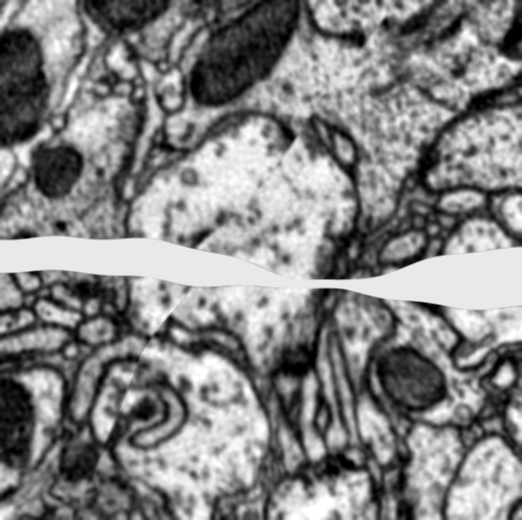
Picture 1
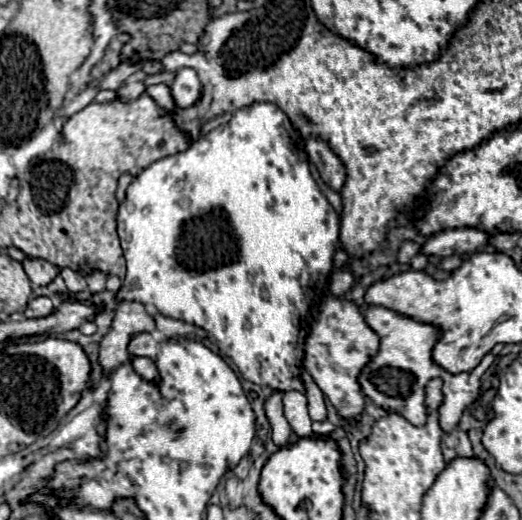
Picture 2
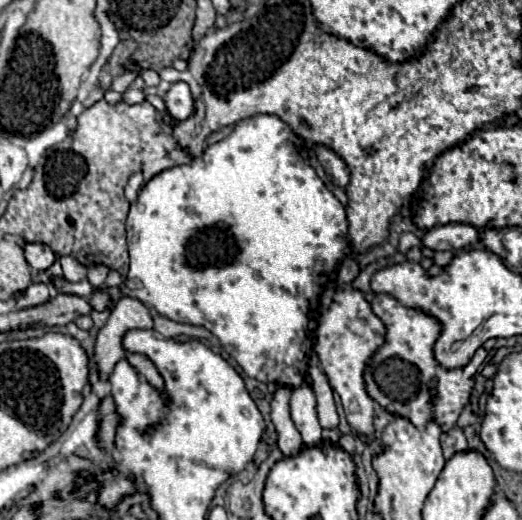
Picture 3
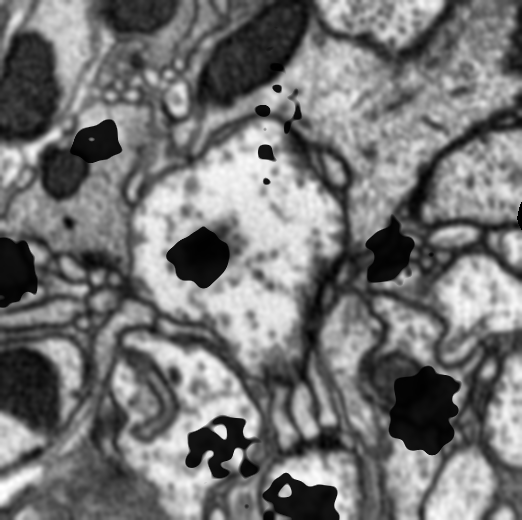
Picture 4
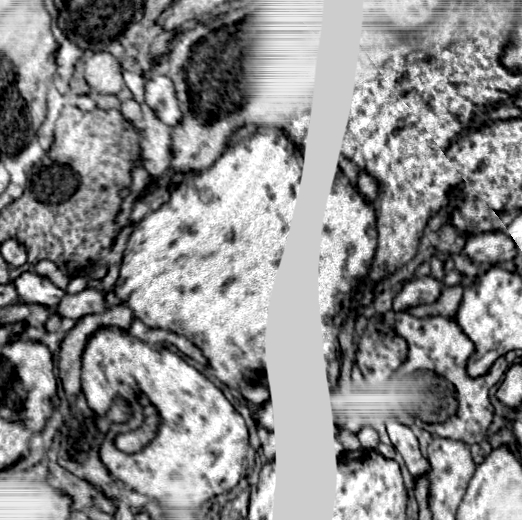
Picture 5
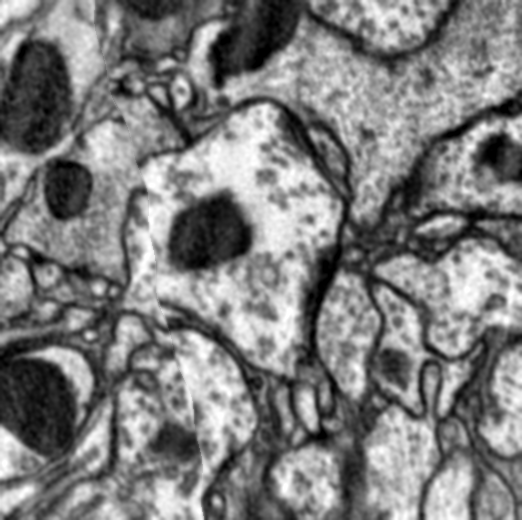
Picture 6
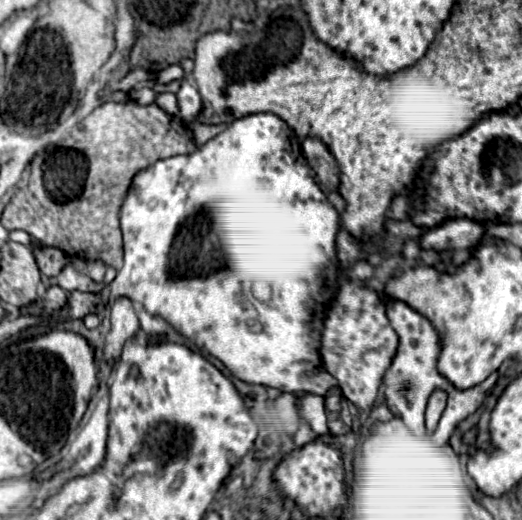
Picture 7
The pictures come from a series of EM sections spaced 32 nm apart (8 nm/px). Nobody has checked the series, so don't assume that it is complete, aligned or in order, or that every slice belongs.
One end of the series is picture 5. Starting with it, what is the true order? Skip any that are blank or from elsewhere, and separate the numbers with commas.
5, 1, 4, 3, 2, 6, 7

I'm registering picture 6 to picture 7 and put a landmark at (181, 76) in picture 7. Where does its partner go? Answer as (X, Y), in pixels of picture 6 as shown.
(174, 67)

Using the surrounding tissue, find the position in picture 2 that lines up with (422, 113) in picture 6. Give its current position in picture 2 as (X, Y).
(435, 129)

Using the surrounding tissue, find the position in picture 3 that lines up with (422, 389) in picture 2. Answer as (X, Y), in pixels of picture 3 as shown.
(423, 388)

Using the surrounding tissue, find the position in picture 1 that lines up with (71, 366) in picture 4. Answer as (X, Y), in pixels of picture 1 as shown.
(53, 398)

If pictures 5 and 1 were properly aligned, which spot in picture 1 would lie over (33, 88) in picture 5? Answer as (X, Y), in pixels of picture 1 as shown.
(52, 71)

